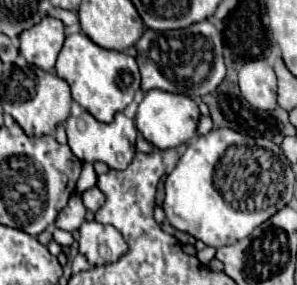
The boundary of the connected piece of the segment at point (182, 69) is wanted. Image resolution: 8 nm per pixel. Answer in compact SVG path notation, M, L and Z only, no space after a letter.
M209 20L191 24L189 28L157 32L145 30L137 48L137 64L141 72L141 90L147 94L149 90L165 90L173 94L187 94L187 96L205 96L215 92L217 86L225 78L225 64L221 54L221 36L217 34L215 26Z

